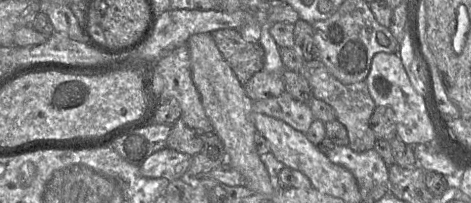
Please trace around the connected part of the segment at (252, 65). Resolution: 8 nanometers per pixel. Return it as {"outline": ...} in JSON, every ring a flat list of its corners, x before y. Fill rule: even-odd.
{"outline":[[222,29,211,34,243,86,253,75,264,69,265,51,259,41,247,41,237,29]]}

